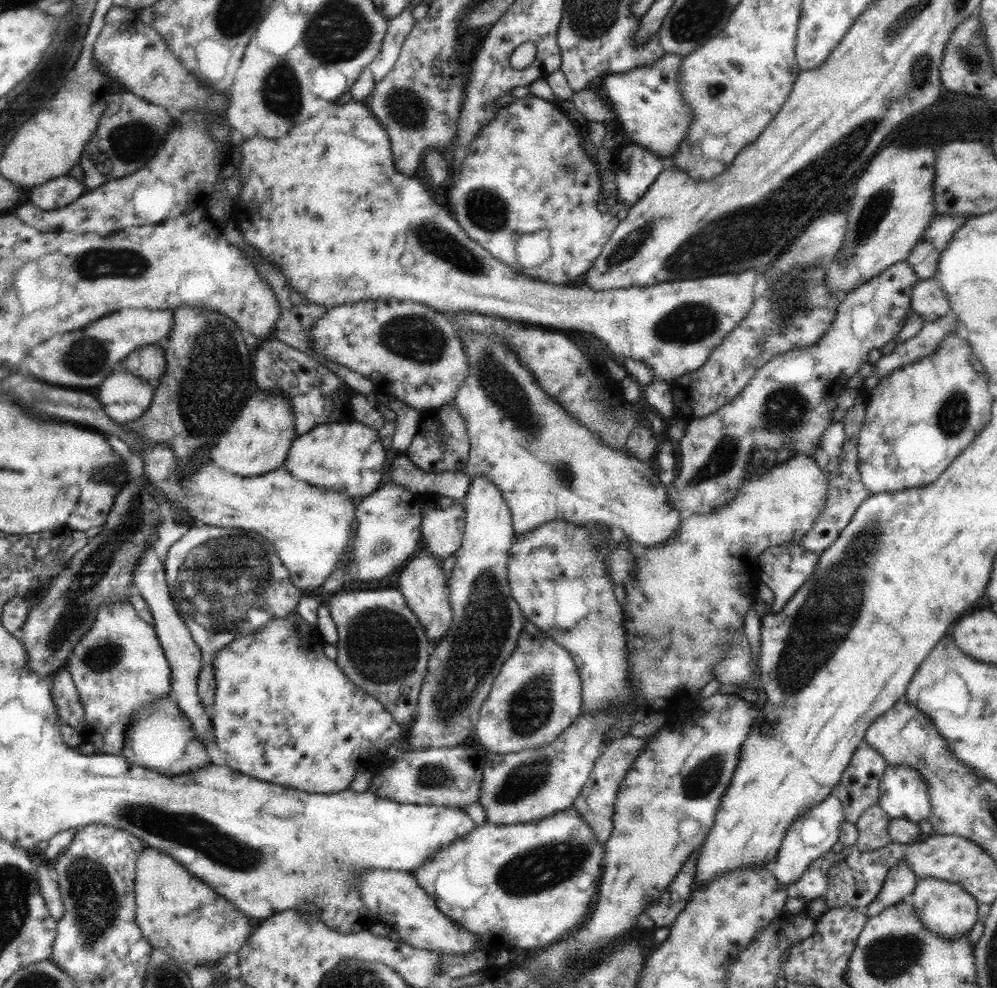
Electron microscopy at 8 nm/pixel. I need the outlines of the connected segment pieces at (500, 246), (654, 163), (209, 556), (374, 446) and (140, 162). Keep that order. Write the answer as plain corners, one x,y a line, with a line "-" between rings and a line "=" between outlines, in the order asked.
532,94
515,97
481,128
469,144
459,179
449,189
448,206
462,230
503,264
523,271
516,258
516,241
522,234
547,229
550,239
558,240
560,250
551,254
542,266
526,271
533,271
534,278
544,283
580,284
619,224
618,218
606,214
598,202
603,184
600,179
602,171
587,155
582,143
579,130
566,118
559,103
548,102
=
636,144
619,147
615,157
618,203
630,210
667,164
656,153
=
212,525
194,526
170,546
165,560
165,577
176,607
184,624
191,631
194,642
201,648
202,668
198,679
198,697
204,703
206,713
213,717
216,681
213,660
221,648
235,638
250,635
271,620
296,617
296,607
303,591
296,588
289,579
288,569
282,564
274,545
261,534
246,529
217,527
=
354,420
319,424
311,431
297,436
283,467
297,480
321,489
344,493
357,501
357,498
371,495
382,486
384,462
386,449
382,447
377,431
=
124,90
106,96
105,109
94,136
84,147
79,165
84,170
82,184
86,190
98,188
110,179
119,179
139,171
163,138
171,131
175,118
165,108
156,106

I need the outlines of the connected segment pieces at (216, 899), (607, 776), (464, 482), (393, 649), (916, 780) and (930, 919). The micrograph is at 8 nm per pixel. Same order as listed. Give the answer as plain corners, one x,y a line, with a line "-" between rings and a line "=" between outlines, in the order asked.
146,846
136,863
136,924
153,948
171,956
179,966
204,962
214,965
249,939
254,919
240,912
235,904
214,892
169,854
=
631,734
618,737
604,746
603,751
596,760
594,768
590,771
588,780
584,783
580,794
573,802
573,808
579,813
580,817
586,821
588,827
594,830
595,839
600,844
605,844
612,834
614,828
615,800
619,789
619,784
622,782
626,773
631,769
634,760
640,758
640,752
644,752
647,740
649,737
634,737
=
398,454
389,466
390,480
394,484
398,484
406,489
410,489
418,497
421,494
436,493
440,496
454,499
456,502
462,503
464,506
465,496
472,482
470,475
466,472
429,472
418,468
406,454
=
394,587
360,591
350,589
350,592
341,590
328,597
326,605
338,631
339,639
335,644
337,667
356,687
380,701
380,705
392,713
394,721
408,730
418,709
418,698
431,657
431,645
424,627
408,608
402,591
=
888,765
880,779
878,804
890,819
926,823
931,813
929,790
921,774
904,765
=
918,878
915,889
909,898
915,913
921,918
923,926
930,932
945,938
960,938
969,934
976,924
979,902
970,896
959,884
952,884
936,878

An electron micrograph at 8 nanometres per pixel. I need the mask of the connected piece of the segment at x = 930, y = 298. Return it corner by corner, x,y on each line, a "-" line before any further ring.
934,278
919,279
918,283
913,286
911,310
919,314
924,322
952,314
948,295

